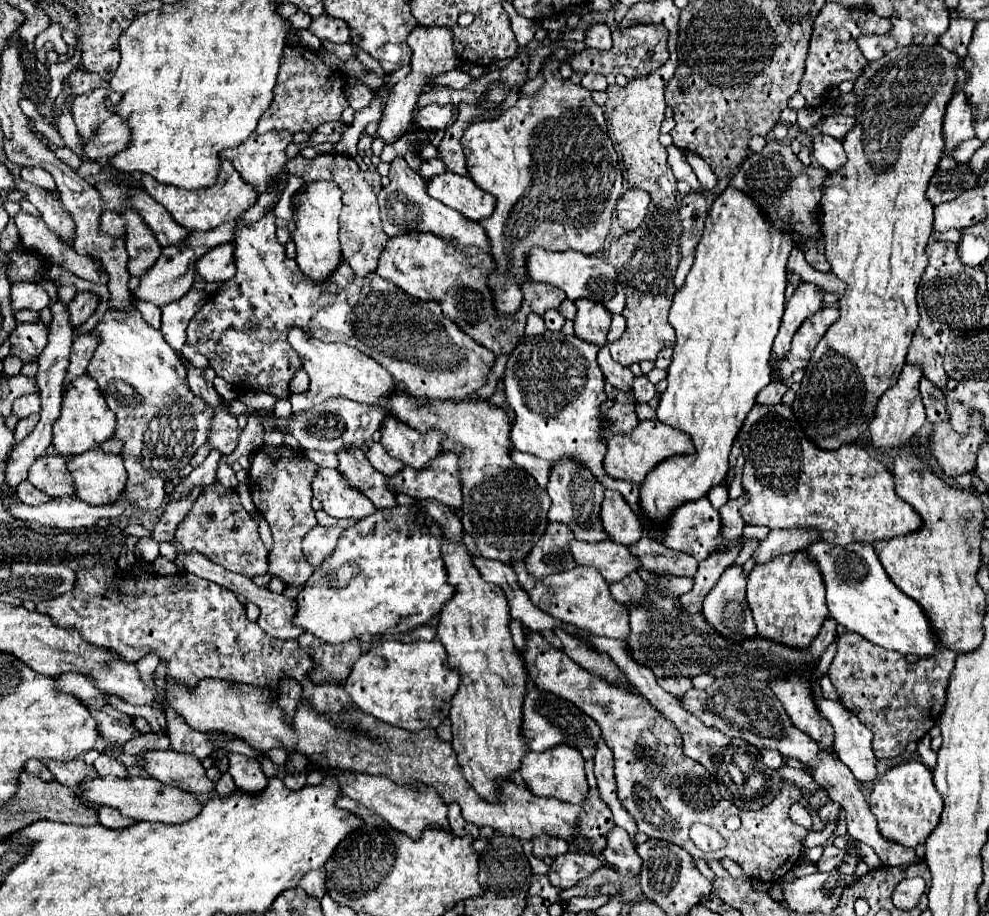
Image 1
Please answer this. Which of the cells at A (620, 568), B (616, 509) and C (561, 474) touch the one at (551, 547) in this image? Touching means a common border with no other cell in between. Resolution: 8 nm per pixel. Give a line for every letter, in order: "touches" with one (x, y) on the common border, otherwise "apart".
A: touches (572, 553)
B: apart
C: touches (565, 524)

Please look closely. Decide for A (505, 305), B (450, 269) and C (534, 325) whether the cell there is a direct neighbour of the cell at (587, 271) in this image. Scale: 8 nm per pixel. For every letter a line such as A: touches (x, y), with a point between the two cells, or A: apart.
A: touches (552, 251)
B: touches (550, 284)
C: apart

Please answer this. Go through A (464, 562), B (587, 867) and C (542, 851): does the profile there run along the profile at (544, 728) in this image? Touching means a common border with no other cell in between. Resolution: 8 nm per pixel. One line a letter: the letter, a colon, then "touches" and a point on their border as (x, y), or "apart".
A: touches (522, 717)
B: apart
C: apart

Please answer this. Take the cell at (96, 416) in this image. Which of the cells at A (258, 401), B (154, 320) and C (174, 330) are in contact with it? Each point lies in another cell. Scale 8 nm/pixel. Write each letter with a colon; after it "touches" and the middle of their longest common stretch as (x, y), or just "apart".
A: apart
B: apart
C: apart

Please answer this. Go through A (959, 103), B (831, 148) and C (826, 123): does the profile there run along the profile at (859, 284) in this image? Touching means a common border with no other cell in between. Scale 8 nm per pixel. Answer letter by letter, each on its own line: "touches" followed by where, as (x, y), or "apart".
A: touches (942, 119)
B: touches (846, 159)
C: touches (851, 128)

